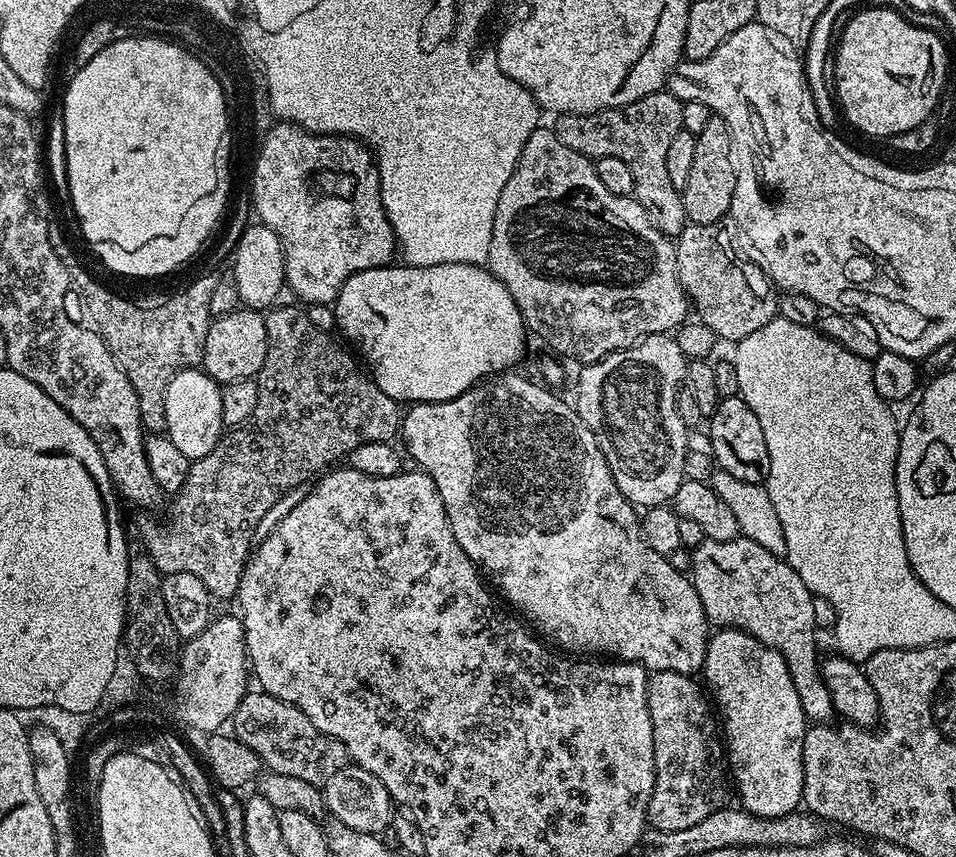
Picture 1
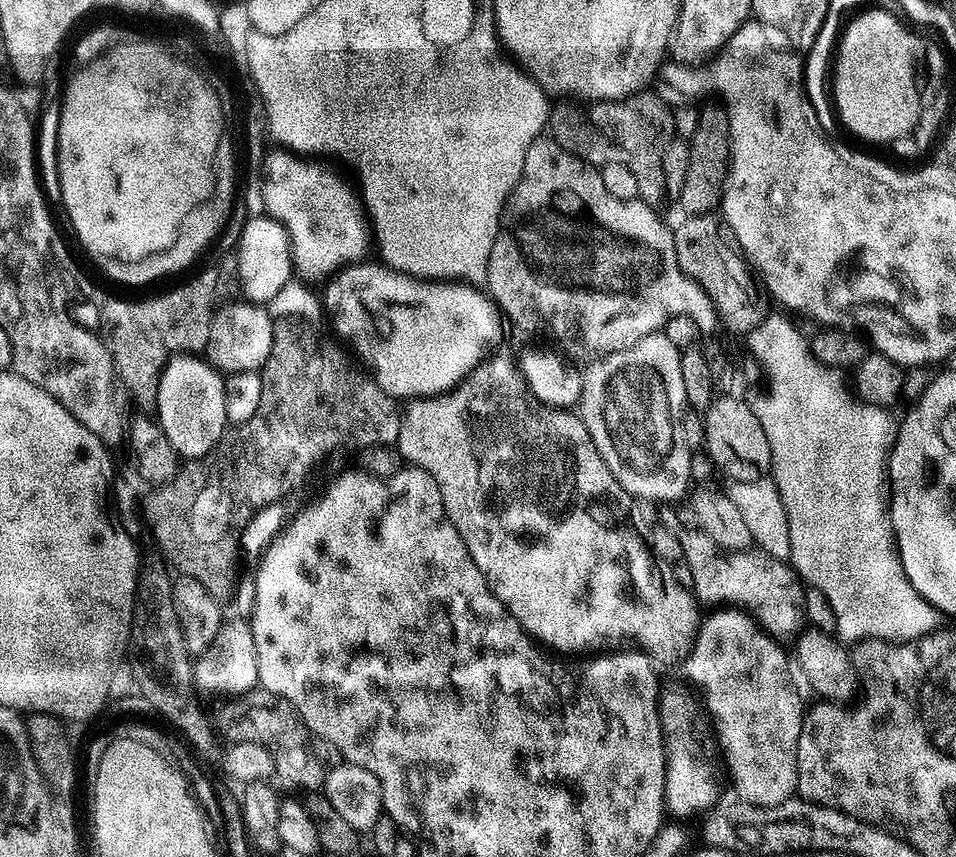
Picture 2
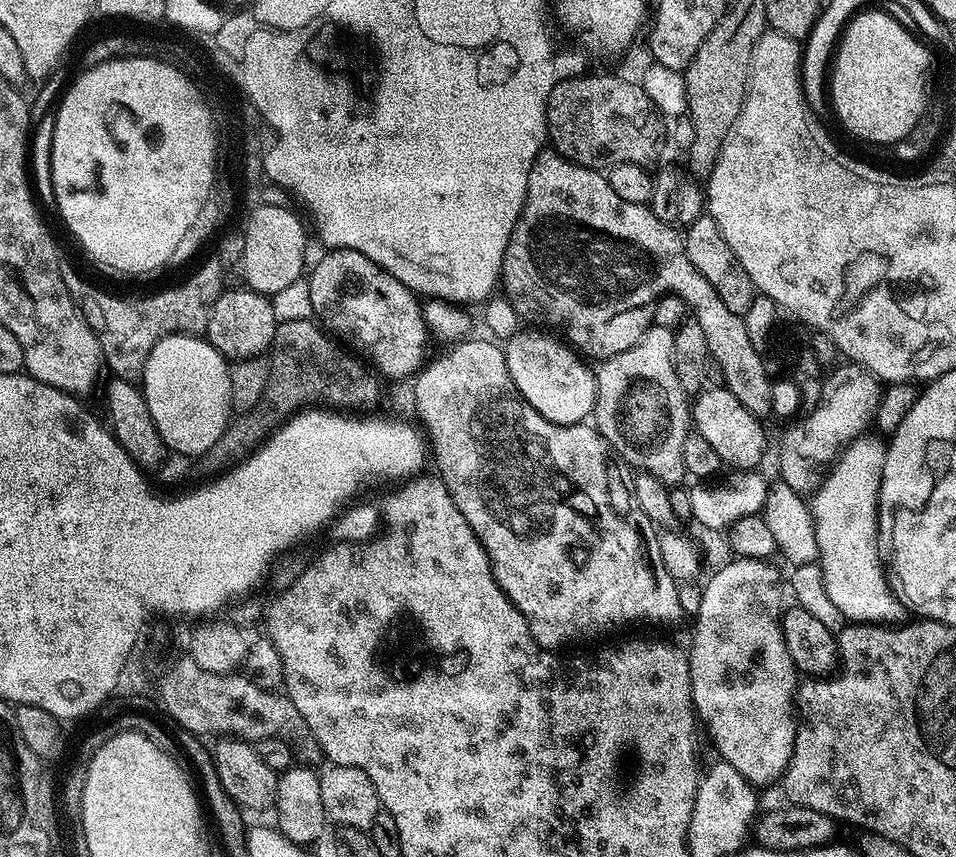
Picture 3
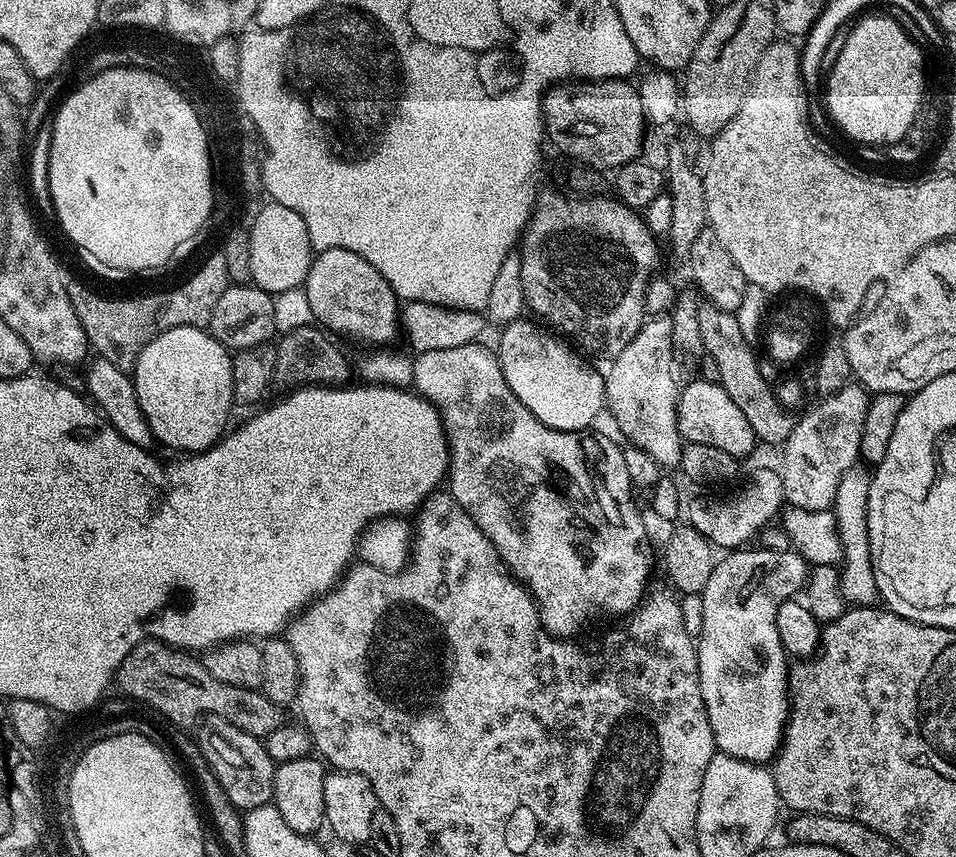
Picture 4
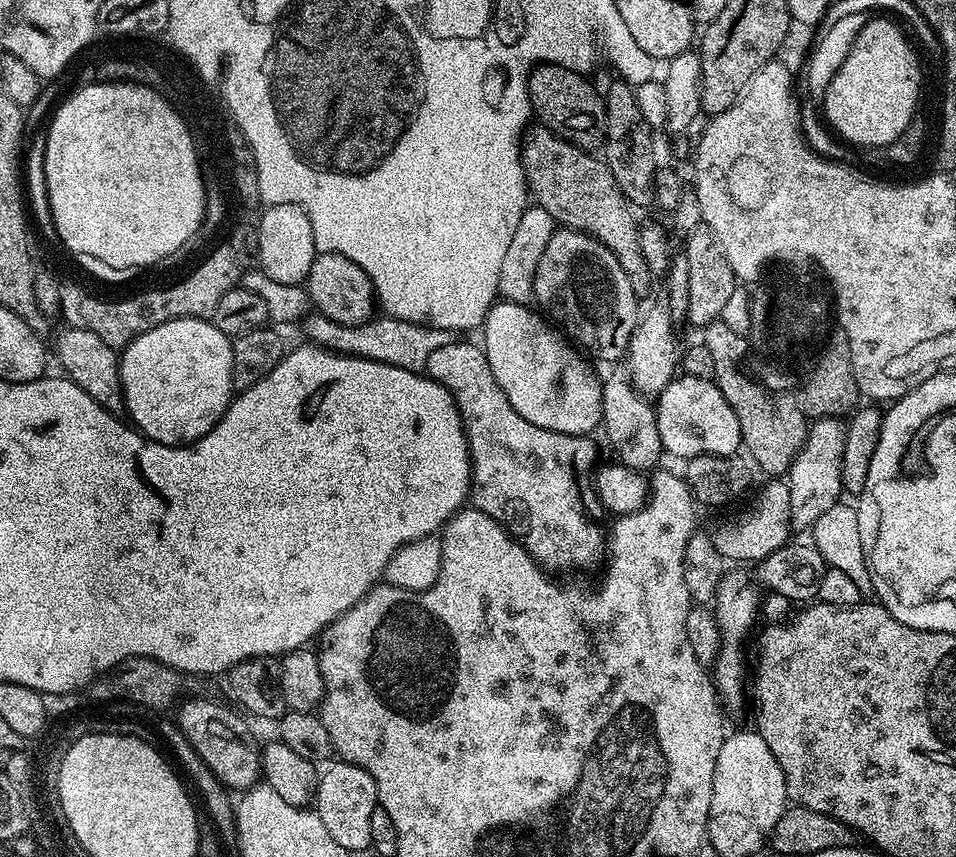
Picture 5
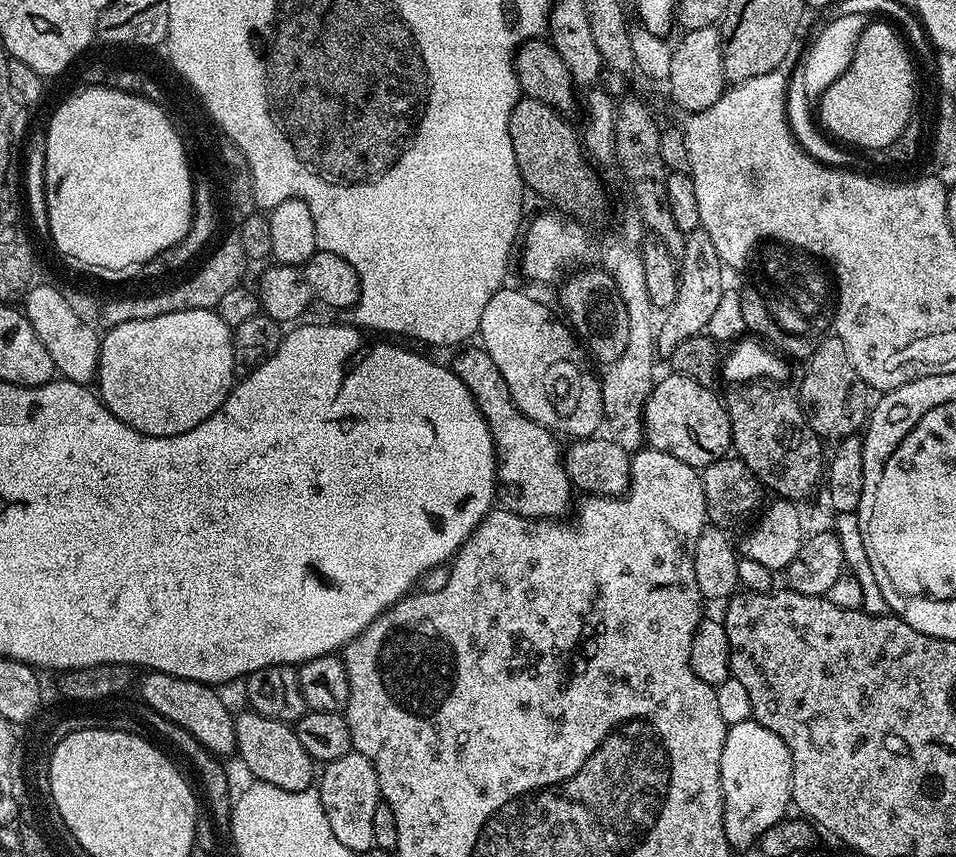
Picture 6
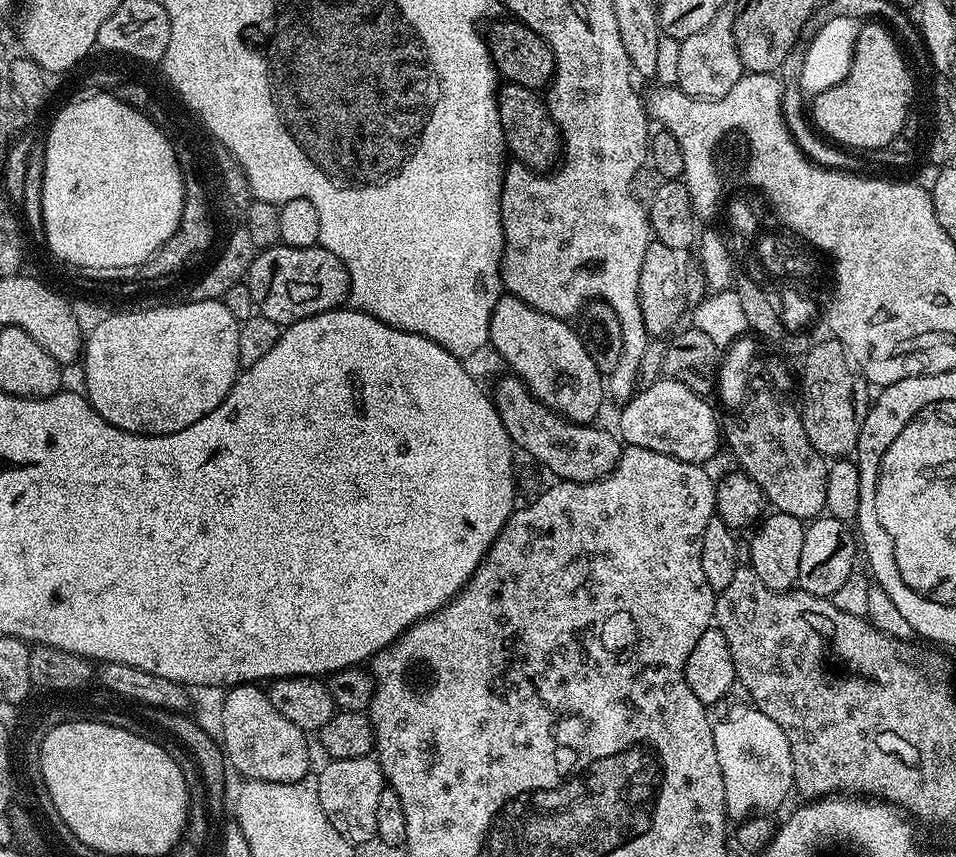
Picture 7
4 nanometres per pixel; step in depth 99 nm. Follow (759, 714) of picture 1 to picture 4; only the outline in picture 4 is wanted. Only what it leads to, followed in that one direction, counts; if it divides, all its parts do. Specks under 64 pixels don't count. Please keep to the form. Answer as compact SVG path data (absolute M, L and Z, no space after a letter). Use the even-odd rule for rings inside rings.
M745 546L721 555L714 574L710 574L710 582L706 582L702 593L702 634L696 640L698 682L702 686L702 700L706 702L706 718L710 718L714 742L727 756L767 765L784 743L784 727L788 725L790 711L790 657L784 651L782 638L778 638L776 619L778 606L793 599L796 591L807 585L809 571L808 561L795 550L783 552L763 546Z

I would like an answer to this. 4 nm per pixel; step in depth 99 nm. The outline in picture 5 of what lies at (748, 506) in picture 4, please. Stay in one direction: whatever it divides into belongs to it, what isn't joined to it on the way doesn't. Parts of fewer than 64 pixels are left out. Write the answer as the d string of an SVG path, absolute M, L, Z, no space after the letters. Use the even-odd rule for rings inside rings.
M772 478L767 482L769 484L757 494L752 508L746 509L741 516L736 516L733 520L722 521L716 529L711 529L710 535L714 546L718 546L718 554L722 554L725 561L752 560L751 562L759 562L765 560L770 554L774 554L774 550L778 550L783 544L789 543L790 490L783 479Z

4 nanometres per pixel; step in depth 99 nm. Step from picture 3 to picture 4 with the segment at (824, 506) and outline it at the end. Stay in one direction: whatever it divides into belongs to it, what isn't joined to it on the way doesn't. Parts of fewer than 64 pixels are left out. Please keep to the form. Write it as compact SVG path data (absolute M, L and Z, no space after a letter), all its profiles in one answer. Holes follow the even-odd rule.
M860 466L849 469L838 483L834 503L836 514L836 535L840 537L842 549L842 567L840 568L840 585L844 591L845 601L856 606L872 606L877 603L878 593L874 582L874 570L870 558L868 541L868 485L869 473Z

